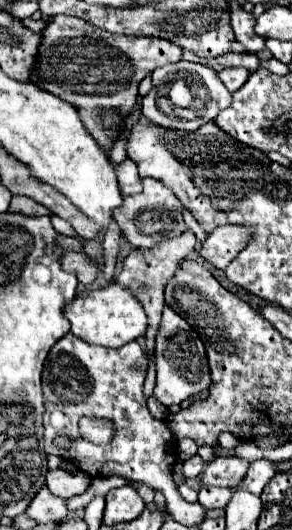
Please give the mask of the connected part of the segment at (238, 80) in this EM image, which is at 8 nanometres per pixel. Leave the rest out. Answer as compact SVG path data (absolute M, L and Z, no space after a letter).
M225 68L225 70L219 72L219 78L227 86L229 92L235 92L247 82L249 70L245 70L245 68Z

